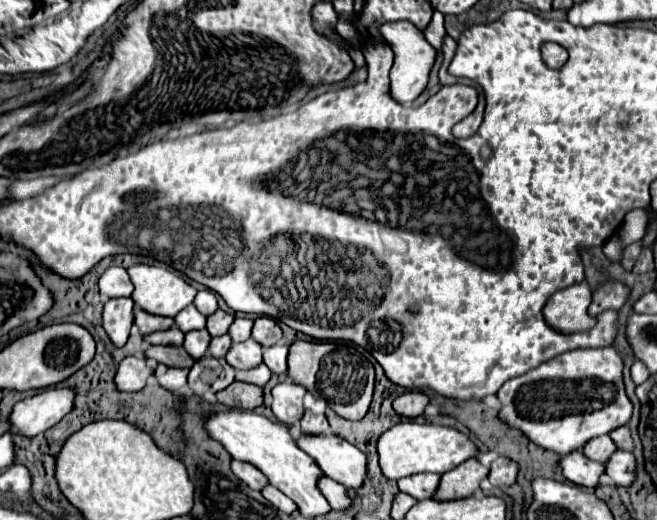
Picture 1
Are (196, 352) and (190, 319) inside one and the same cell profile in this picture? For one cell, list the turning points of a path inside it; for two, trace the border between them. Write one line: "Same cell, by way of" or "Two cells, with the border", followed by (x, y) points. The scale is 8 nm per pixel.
Two cells, with the border (185, 334), (188, 333), (188, 331), (195, 331), (206, 328)

